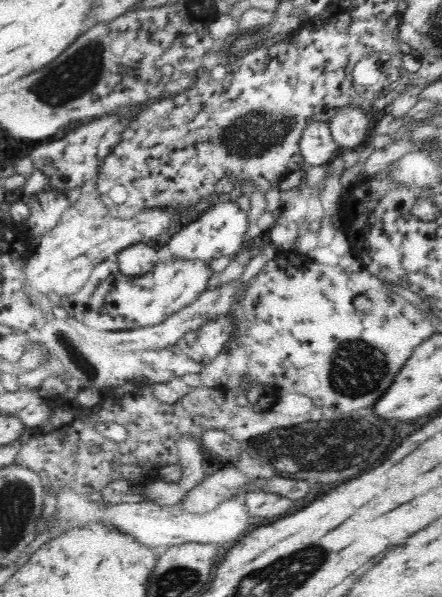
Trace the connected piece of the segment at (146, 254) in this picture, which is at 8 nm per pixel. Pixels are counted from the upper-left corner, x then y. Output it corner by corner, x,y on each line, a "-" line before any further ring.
138,243
120,251
116,261
120,274
126,277
140,277
154,269
159,260
159,245

